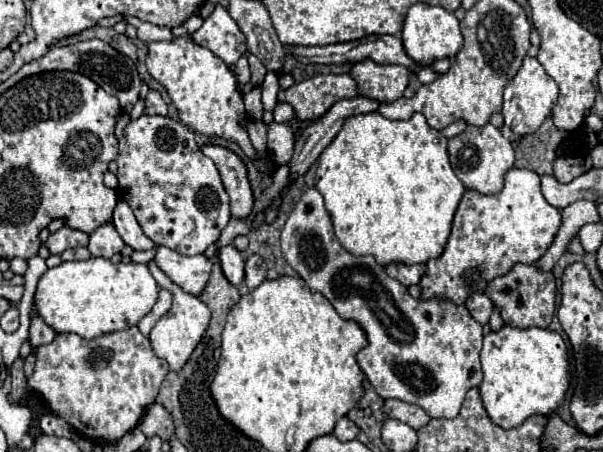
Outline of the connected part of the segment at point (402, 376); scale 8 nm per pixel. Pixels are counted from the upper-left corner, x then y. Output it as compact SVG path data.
M317 188L305 190L289 214L281 230L281 250L289 266L307 282L313 292L321 292L335 306L341 318L351 318L365 330L369 346L357 354L357 362L381 398L399 398L411 404L419 404L429 414L429 418L455 418L459 414L465 394L471 388L477 388L483 380L479 366L483 326L471 318L465 306L453 306L451 302L415 300L409 296L401 282L385 274L385 268L373 256L353 256L347 252L333 234L331 218Z

